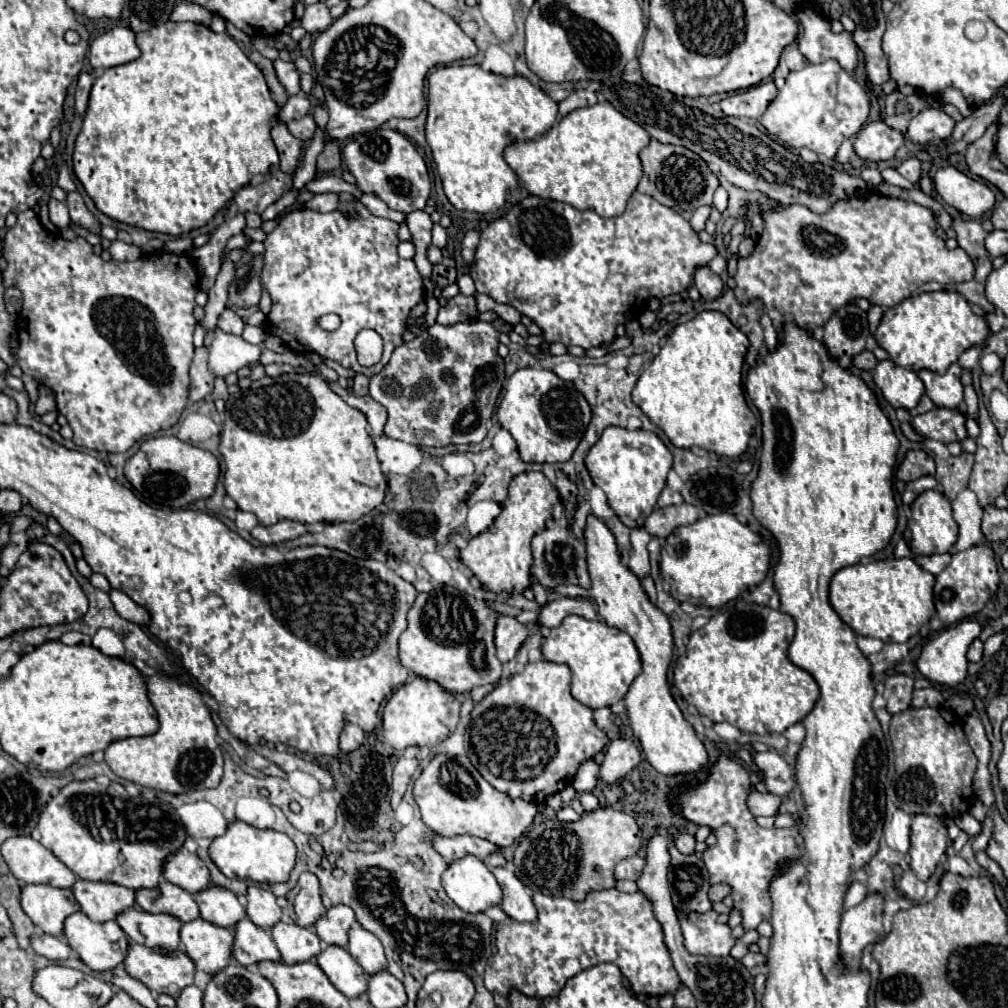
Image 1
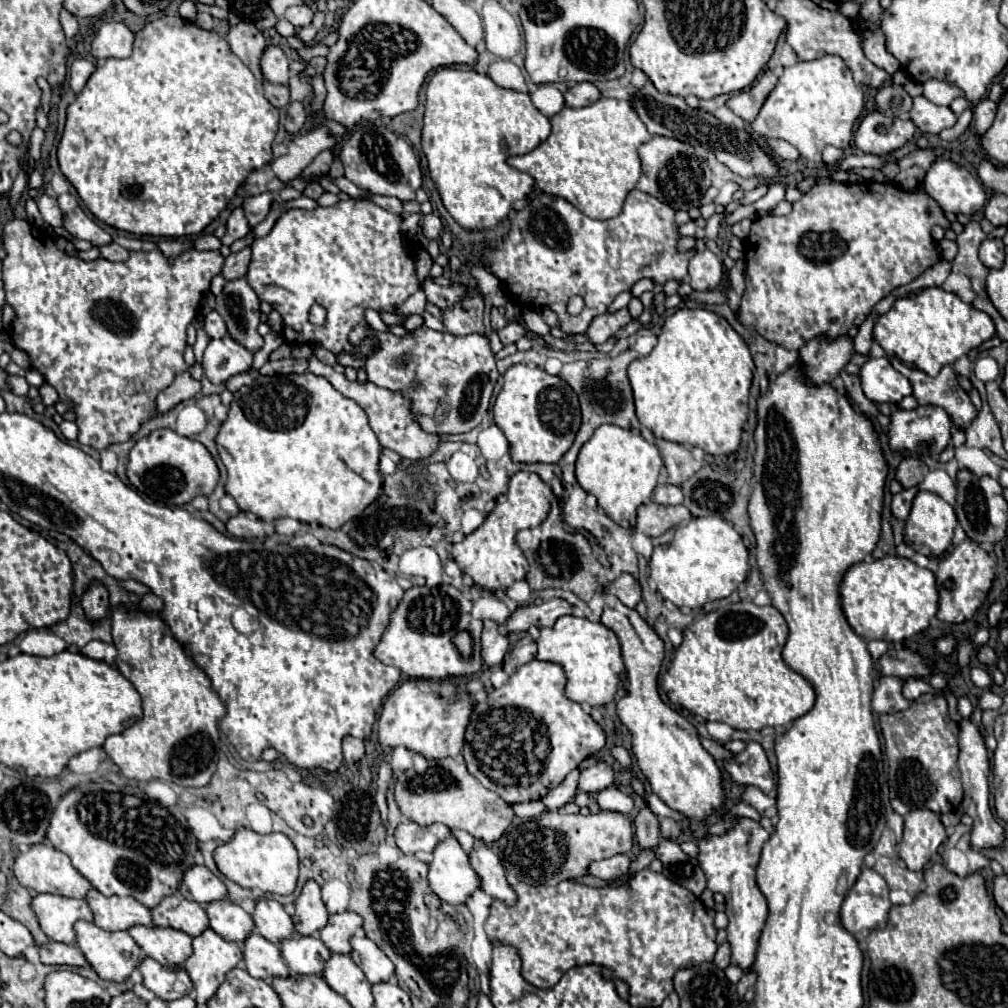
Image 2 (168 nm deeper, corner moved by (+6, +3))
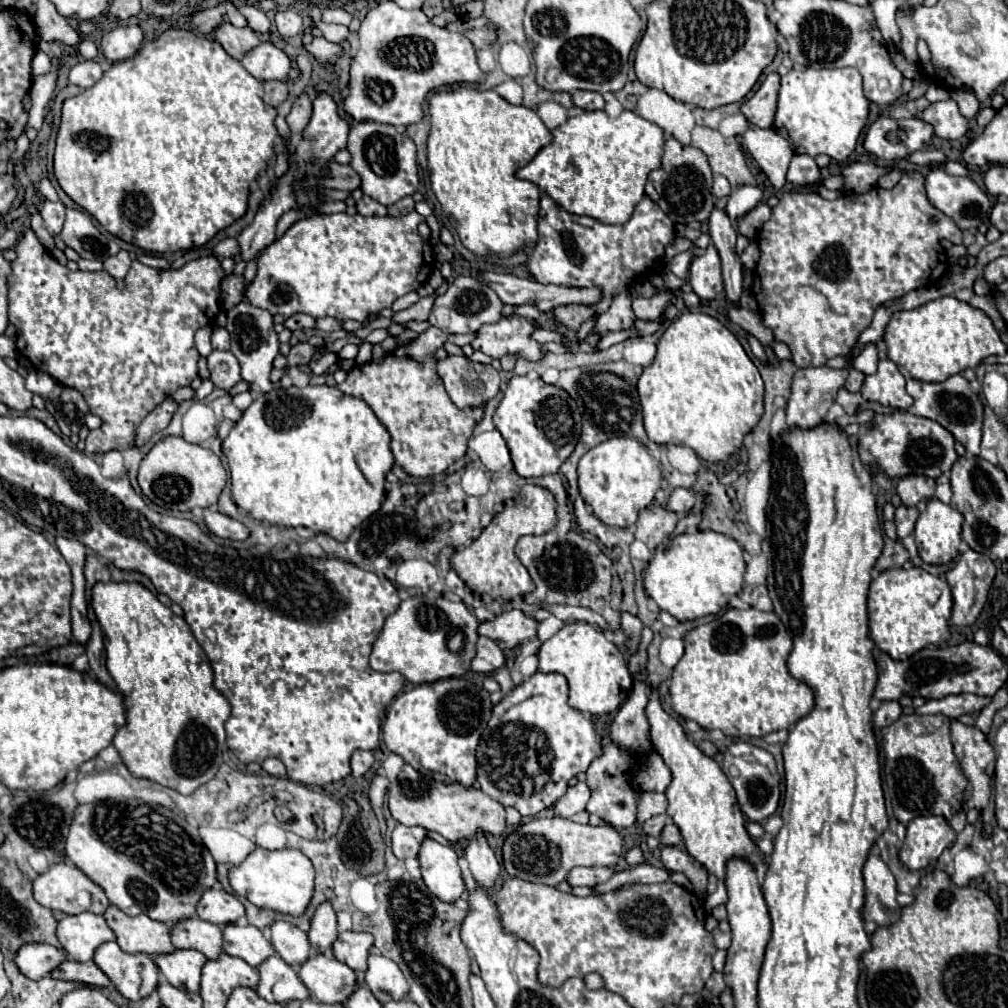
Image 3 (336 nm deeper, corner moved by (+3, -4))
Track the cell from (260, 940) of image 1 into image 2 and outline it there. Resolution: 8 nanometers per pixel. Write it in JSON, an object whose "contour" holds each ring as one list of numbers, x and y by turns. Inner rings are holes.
{"contour":[[252,932,244,940,242,954,244,954,244,968,254,978,270,980,274,976,288,976,290,974,290,970,286,968,282,956,280,956,278,946,270,940,262,938,256,932]]}

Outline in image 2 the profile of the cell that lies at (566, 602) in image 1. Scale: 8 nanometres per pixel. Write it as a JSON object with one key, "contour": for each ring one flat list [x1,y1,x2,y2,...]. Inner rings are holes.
{"contour":[[552,598,546,600,542,604,530,604,530,606,522,606,518,608,508,622,500,624,500,632,502,634,510,634,510,632,528,632,530,626,552,626,560,616,564,614,572,614,572,604,568,604,564,598]]}

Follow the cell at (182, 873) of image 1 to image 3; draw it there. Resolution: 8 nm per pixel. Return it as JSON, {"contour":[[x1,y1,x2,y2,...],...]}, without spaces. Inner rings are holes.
{"contour":[[209,889,203,893,203,897,197,905,197,915,203,921,215,923,215,925,229,925,229,923,237,923,239,919,245,917,245,907,239,899,235,899,227,891]]}

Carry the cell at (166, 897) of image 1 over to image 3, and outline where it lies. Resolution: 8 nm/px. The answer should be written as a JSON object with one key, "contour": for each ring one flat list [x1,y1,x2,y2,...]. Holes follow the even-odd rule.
{"contour":[[199,917,173,925,171,939,177,949,195,949,201,951,207,959,217,959,217,955,223,953,221,927]]}

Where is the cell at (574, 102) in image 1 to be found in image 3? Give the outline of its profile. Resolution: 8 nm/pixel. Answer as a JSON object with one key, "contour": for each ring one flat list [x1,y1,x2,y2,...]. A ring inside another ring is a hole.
{"contour":[[575,91,571,97,573,97,573,105,581,107,585,111,593,111,593,109,603,109,605,107,603,95,595,93,595,91]]}

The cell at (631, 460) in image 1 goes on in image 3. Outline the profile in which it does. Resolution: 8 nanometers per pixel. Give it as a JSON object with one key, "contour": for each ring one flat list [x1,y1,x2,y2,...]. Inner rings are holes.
{"contour":[[613,437,589,449,578,463,579,493,595,517,609,527,631,527,641,509,649,507,661,487,661,467,633,437]]}

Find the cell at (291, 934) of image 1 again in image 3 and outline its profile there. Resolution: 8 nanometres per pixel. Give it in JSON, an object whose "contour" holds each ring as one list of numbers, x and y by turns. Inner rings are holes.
{"contour":[[317,955,299,967,299,977,309,989,311,997,319,1003,345,1003,357,989,359,975,337,959]]}

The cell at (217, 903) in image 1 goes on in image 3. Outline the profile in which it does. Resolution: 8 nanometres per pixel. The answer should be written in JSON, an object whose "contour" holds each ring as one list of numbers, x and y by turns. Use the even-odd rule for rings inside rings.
{"contour":[[231,923,223,927,223,949,227,955,239,957,251,967,259,967,265,959,275,955,275,947,249,923]]}

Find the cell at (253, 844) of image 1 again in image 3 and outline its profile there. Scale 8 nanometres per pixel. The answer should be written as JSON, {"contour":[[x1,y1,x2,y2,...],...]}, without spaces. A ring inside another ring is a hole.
{"contour":[[257,847,241,865,229,871,231,887,237,895,247,897,253,905,261,909,271,909,277,913,299,917,307,911,309,901,315,891,315,869,311,861,297,849,269,851]]}

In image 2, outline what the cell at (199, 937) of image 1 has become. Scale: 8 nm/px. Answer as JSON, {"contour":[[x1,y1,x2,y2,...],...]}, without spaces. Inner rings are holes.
{"contour":[[206,928,202,936,194,936,192,948,184,968,194,982,196,1002,206,1004,222,984,226,972,236,968,242,960,242,950,236,942,224,940,212,928]]}

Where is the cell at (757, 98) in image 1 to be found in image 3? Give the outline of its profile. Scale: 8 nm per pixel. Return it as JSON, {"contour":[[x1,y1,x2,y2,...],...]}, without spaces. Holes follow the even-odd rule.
{"contour":[[769,73,767,79,761,83,761,87,755,91,755,95,743,103,741,113,747,117,749,123,771,129,777,109,777,93,779,93,779,75]]}

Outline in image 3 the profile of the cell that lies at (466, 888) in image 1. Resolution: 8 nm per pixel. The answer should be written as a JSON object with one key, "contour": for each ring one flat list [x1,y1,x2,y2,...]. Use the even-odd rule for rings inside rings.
{"contour":[[425,839,419,847,419,867,427,889,441,901,453,903,465,891,465,881,457,865,457,853,437,841]]}

